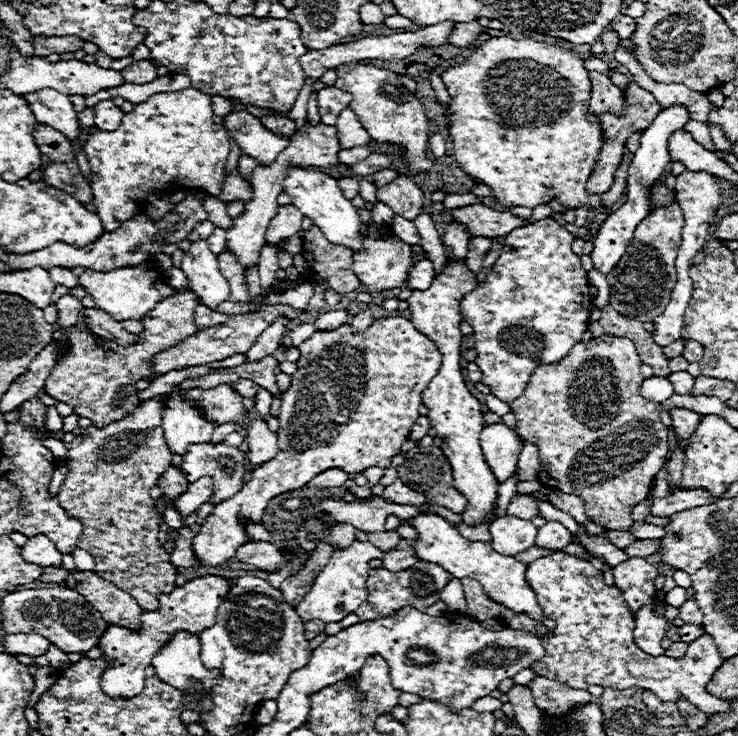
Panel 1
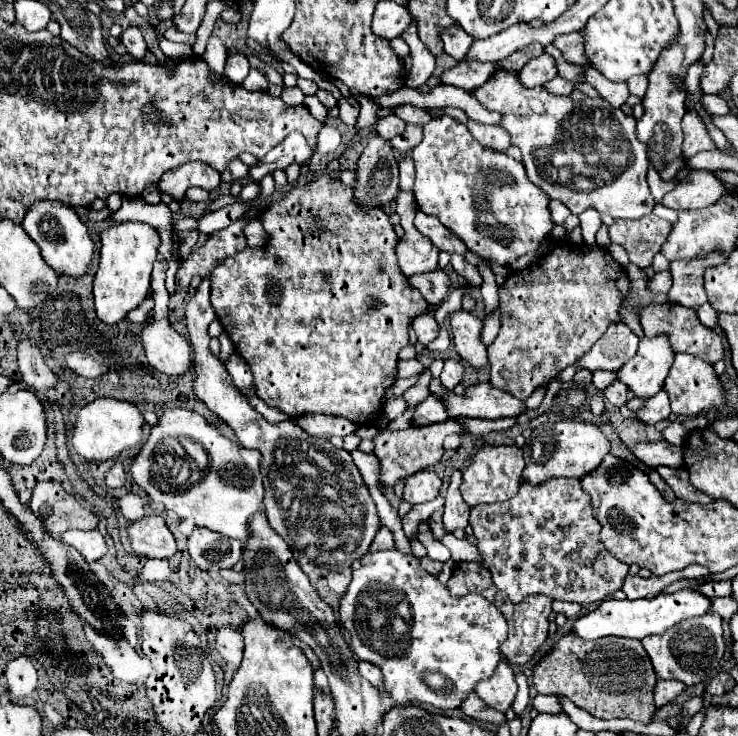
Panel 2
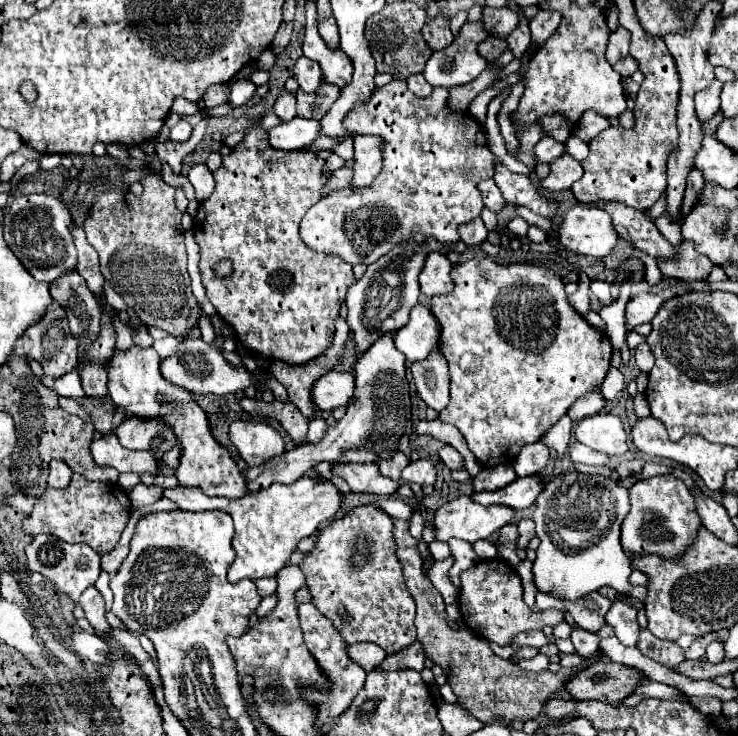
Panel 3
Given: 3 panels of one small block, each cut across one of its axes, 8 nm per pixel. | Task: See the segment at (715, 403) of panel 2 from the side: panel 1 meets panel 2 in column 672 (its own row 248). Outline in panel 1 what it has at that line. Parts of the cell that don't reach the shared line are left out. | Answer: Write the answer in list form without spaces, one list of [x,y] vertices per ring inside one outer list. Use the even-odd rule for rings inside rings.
[[[396,234],[388,238],[364,236],[362,242],[364,242],[364,250],[354,254],[354,272],[362,280],[362,284],[368,286],[370,290],[390,290],[402,286],[412,266],[412,246],[402,242]]]

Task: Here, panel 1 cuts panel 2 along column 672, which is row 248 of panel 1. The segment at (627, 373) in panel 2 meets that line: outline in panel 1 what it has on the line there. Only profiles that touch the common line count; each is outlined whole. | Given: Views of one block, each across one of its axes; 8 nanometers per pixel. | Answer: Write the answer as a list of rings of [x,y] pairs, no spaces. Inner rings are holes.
[[[292,166],[292,168],[288,168],[288,176],[284,180],[284,190],[290,196],[292,204],[304,216],[308,216],[314,222],[314,226],[318,226],[322,230],[322,234],[332,244],[344,244],[344,246],[348,246],[352,250],[360,250],[362,248],[360,216],[358,216],[356,208],[352,206],[352,202],[344,198],[342,190],[338,188],[338,182],[332,176],[328,176],[324,172]]]

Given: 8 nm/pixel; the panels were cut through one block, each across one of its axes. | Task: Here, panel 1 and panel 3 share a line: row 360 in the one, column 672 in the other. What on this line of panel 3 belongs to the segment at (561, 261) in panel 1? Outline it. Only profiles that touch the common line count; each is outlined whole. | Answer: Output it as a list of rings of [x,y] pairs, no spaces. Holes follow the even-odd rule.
[[[654,476],[634,484],[630,488],[630,504],[630,514],[622,522],[622,546],[630,554],[646,552],[678,558],[700,528],[698,514],[694,512],[694,498],[690,496],[686,484],[676,476]]]

